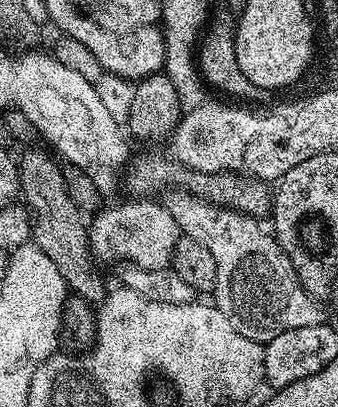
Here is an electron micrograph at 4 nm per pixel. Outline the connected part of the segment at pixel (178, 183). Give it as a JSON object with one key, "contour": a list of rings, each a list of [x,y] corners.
{"contour":[[[147,152],[144,156],[130,157],[121,180],[125,188],[131,191],[132,197],[155,198],[166,193],[168,189],[182,190],[206,198],[213,204],[222,204],[224,208],[234,208],[236,212],[244,212],[247,216],[263,218],[266,212],[268,215],[272,211],[272,189],[257,177],[244,176],[238,172],[194,172],[192,168],[185,168],[166,155],[163,156],[154,156],[153,153]]]}

